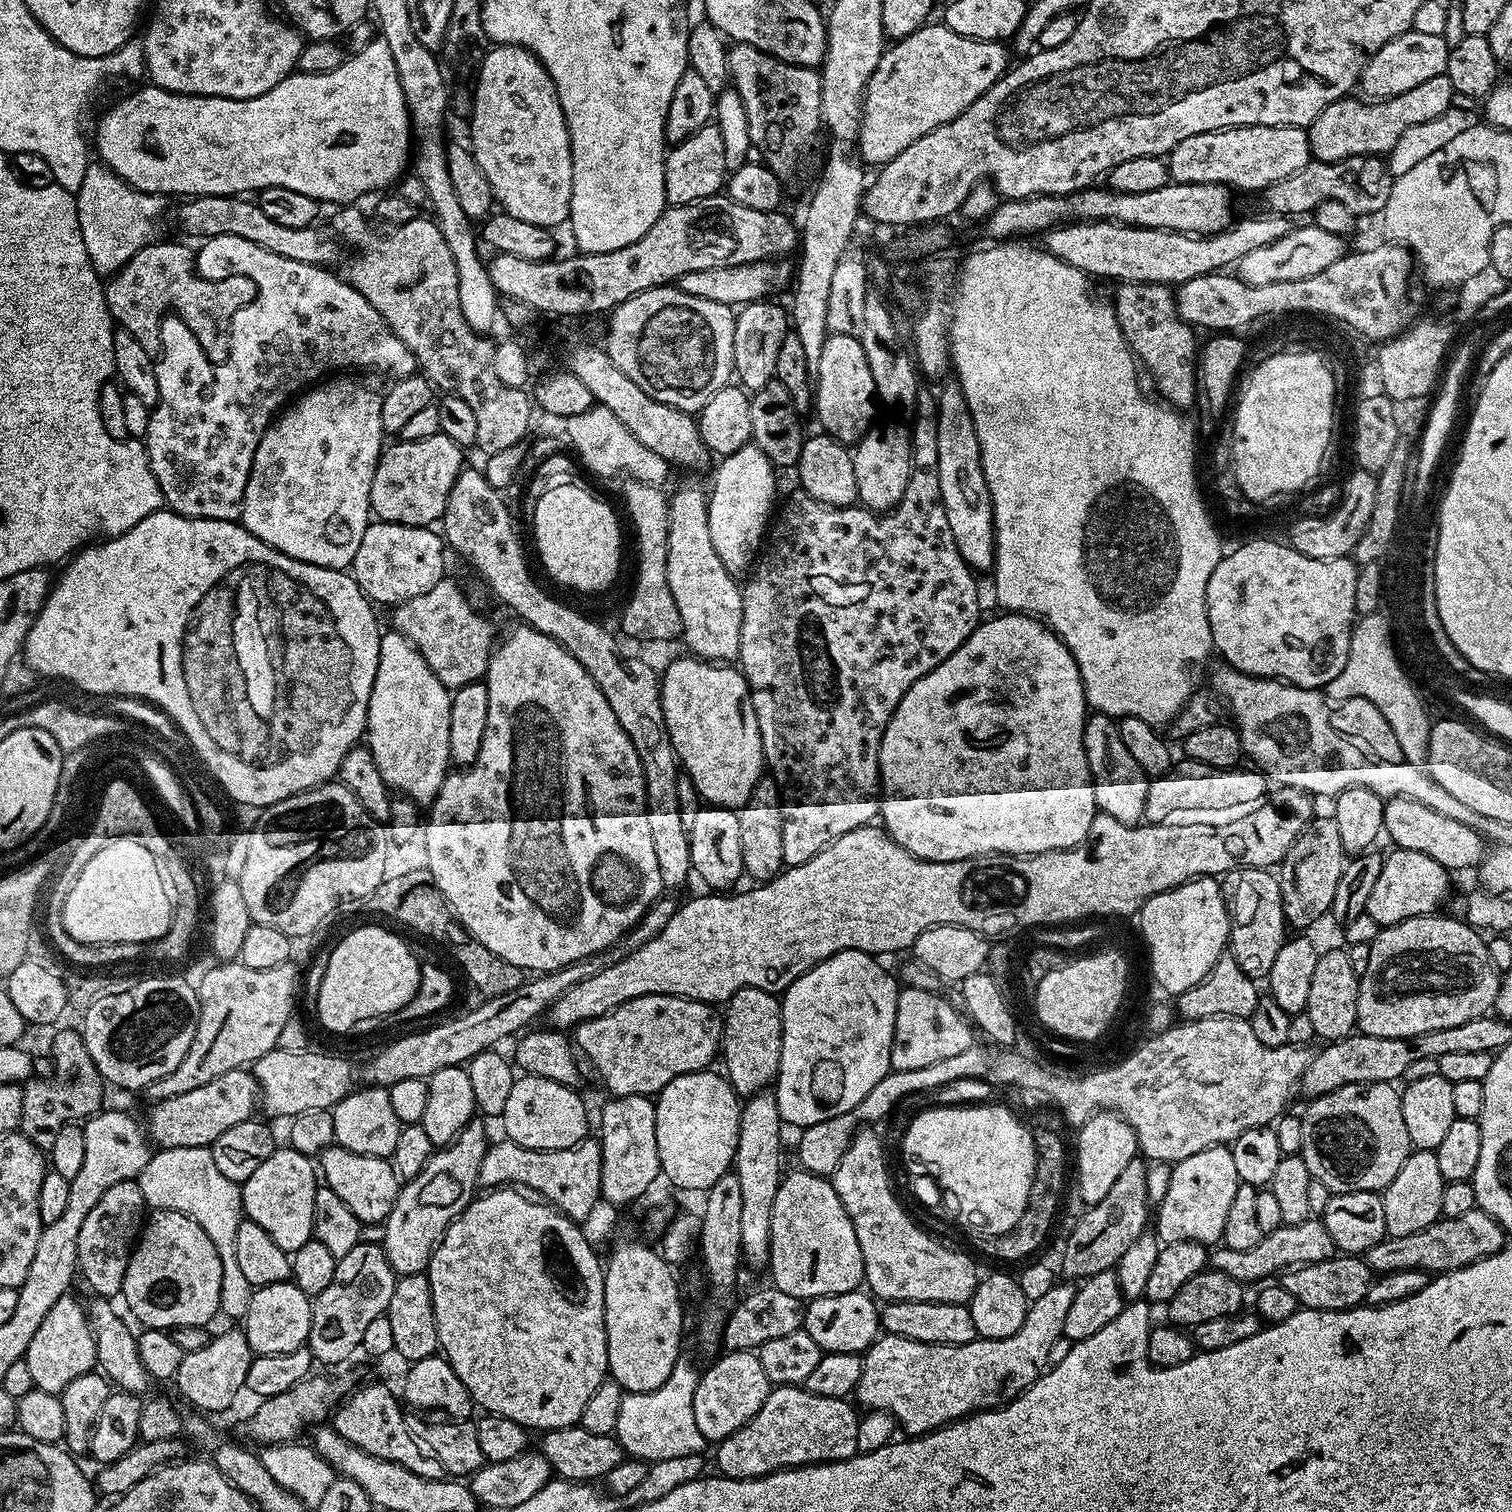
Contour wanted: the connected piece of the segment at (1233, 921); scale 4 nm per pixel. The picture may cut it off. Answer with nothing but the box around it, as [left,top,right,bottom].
[1222,868,1286,977]

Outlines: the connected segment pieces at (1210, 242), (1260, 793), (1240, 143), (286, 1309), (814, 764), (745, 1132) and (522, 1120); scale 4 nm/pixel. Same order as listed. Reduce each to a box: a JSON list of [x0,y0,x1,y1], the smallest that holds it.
[[1047,214,1293,286],[1144,758,1266,823],[1166,126,1310,192],[242,1282,312,1356],[738,390,982,866],[734,1090,782,1268],[502,1077,589,1152]]

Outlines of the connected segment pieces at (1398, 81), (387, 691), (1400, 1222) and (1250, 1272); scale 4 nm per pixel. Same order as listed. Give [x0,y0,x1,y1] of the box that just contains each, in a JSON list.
[[1358,32,1450,98],[366,630,452,806],[1382,1151,1445,1238],[1210,1218,1337,1282]]

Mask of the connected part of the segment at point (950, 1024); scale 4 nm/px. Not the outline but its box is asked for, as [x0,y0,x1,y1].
[892,986,973,1072]

